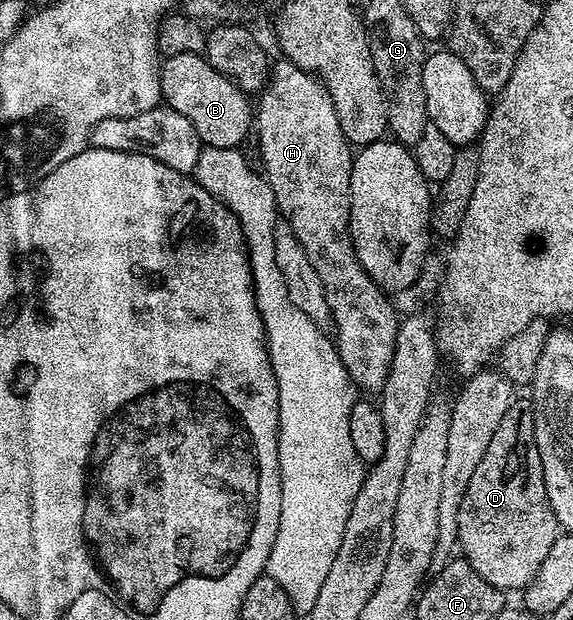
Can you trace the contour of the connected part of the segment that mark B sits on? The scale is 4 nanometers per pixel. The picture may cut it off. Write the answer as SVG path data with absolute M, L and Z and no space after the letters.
M185 54L184 56L172 56L161 63L162 71L162 96L165 105L170 106L180 116L186 117L192 128L200 136L203 146L212 148L238 148L247 141L252 130L252 102L248 95L241 90L228 76L216 72L212 64L207 62L202 54Z

